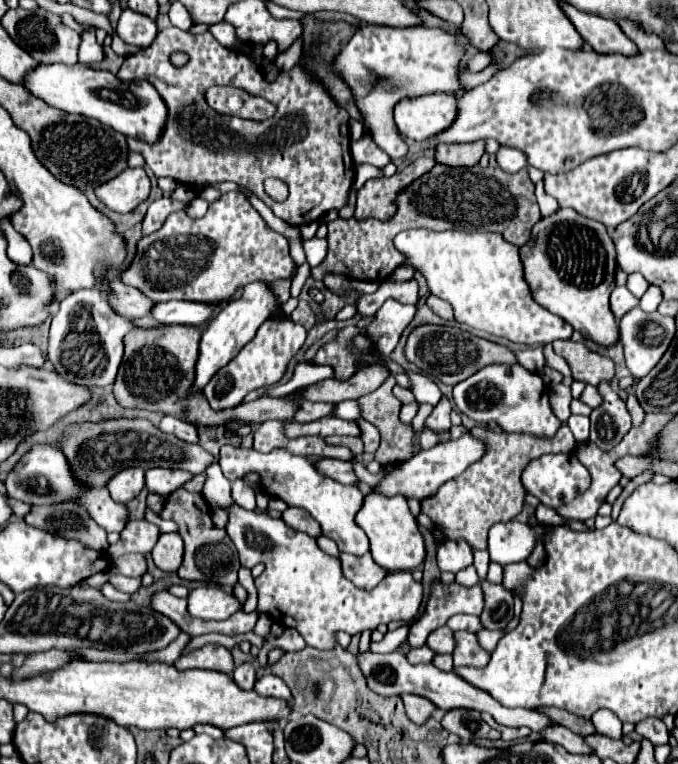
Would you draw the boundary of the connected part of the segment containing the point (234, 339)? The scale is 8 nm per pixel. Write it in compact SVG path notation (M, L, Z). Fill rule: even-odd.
M264 282L248 284L244 288L242 298L230 302L216 316L216 320L206 330L202 330L200 356L198 356L198 362L196 362L196 376L194 376L192 392L202 392L202 388L208 384L208 380L212 380L212 376L220 368L224 368L242 350L244 344L248 344L254 338L254 334L260 328L260 324L264 324L264 320L268 320L274 310L276 310L276 298L272 296L270 288Z

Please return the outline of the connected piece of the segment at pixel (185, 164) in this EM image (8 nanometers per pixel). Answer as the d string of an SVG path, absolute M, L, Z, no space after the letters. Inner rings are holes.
M168 28L156 36L150 48L126 56L116 76L120 76L120 80L148 80L160 92L168 108L168 120L156 144L126 138L128 148L146 158L156 178L170 176L198 188L218 182L236 182L254 192L278 218L292 226L310 224L330 210L340 210L348 204L356 174L350 156L350 118L302 66L296 66L288 74L280 72L276 82L268 84L248 56L224 48L210 32L192 36L184 30ZM174 50L182 50L190 56L184 68L170 64L168 56ZM210 86L236 86L252 96L264 96L264 100L276 104L278 112L264 122L218 114L204 98ZM264 178L282 180L290 190L288 198L284 202L272 200L264 192Z

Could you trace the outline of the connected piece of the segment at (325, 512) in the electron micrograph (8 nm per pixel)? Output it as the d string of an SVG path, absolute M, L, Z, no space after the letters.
M222 446L218 464L228 480L244 478L250 472L258 472L260 476L260 490L284 500L288 506L304 508L316 522L320 522L324 536L332 538L342 552L350 552L356 556L366 554L366 534L356 526L354 514L360 510L364 496L356 486L344 486L322 472L316 470L316 464L312 458L296 456L284 448L276 448L268 454L260 454L254 448L246 450L242 446Z

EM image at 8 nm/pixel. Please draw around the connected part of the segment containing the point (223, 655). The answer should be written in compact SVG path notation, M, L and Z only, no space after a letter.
M206 644L204 648L182 656L174 662L174 668L188 670L188 668L204 668L204 670L216 670L224 674L232 674L234 670L234 658L230 650L216 644Z

